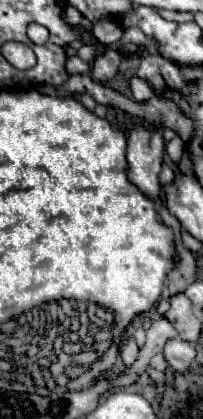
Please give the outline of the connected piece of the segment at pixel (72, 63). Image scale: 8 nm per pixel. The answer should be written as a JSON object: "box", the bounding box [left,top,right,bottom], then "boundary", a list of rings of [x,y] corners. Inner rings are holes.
{"box":[66,56,90,74],"boundary":[[[70,56],[66,60],[66,72],[68,74],[88,74],[90,72],[90,64],[82,62],[78,56]]]}

